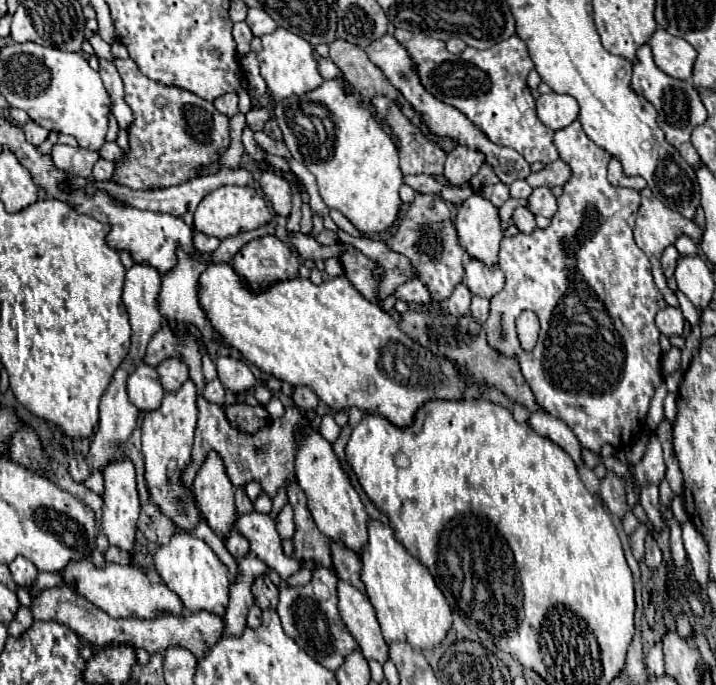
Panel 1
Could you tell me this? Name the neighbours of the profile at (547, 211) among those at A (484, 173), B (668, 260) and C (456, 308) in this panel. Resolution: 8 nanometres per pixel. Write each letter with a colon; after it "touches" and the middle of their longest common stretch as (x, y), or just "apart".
A: apart
B: apart
C: apart

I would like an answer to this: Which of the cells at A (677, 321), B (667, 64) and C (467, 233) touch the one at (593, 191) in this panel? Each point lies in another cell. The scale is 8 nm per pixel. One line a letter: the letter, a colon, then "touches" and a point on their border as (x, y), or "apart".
A: touches (654, 320)
B: apart
C: touches (498, 249)

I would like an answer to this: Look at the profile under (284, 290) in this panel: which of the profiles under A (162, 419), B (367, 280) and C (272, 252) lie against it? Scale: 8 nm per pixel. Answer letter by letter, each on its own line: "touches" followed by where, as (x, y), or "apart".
A: apart
B: touches (358, 289)
C: touches (248, 283)

